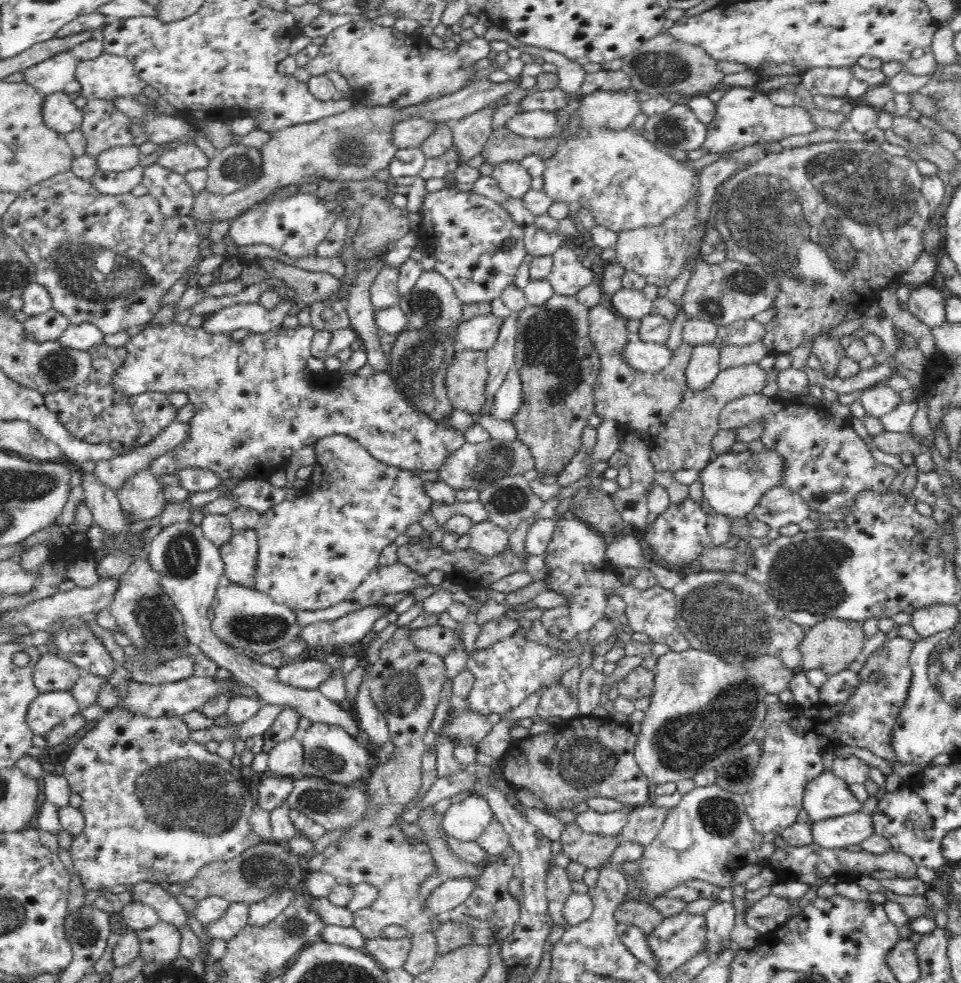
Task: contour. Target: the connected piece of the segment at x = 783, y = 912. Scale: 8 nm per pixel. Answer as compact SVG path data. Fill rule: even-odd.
M769 894L745 911L748 926L755 928L761 936L778 930L792 916L788 899Z

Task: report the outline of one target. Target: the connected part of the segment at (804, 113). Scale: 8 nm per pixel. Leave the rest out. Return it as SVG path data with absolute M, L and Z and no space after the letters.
M732 87L726 90L724 96L716 102L716 114L714 120L708 125L706 141L699 149L699 154L725 153L740 150L745 146L756 143L779 142L794 134L810 134L817 129L816 122L812 120L811 114L802 106L778 106L774 104L767 93L757 90L755 87Z

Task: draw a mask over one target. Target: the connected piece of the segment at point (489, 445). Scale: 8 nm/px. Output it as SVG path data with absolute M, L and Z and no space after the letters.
M491 438L480 443L466 441L464 446L454 450L454 453L444 460L438 480L444 481L453 489L472 488L482 492L496 479L523 475L528 470L535 470L535 459L528 446L520 441L502 442Z

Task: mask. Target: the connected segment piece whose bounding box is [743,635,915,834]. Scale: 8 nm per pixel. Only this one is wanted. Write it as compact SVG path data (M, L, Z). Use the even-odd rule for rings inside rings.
M900 635L887 638L878 650L875 650L863 661L863 667L858 672L860 684L854 688L852 696L848 701L839 704L828 705L819 701L810 707L800 707L792 701L784 702L784 699L766 706L766 720L763 726L767 734L761 744L762 751L758 767L750 782L747 793L743 795L743 801L751 818L753 829L756 832L766 834L766 832L781 833L785 828L792 826L796 822L796 816L803 808L802 796L805 794L808 784L826 771L824 766L824 754L828 749L836 747L854 746L872 751L876 756L885 759L887 762L896 761L896 754L891 746L892 728L897 717L907 702L908 690L912 678L912 667L910 655L915 642L909 638L902 638ZM878 668L883 672L884 678L881 683L870 683L868 677Z

